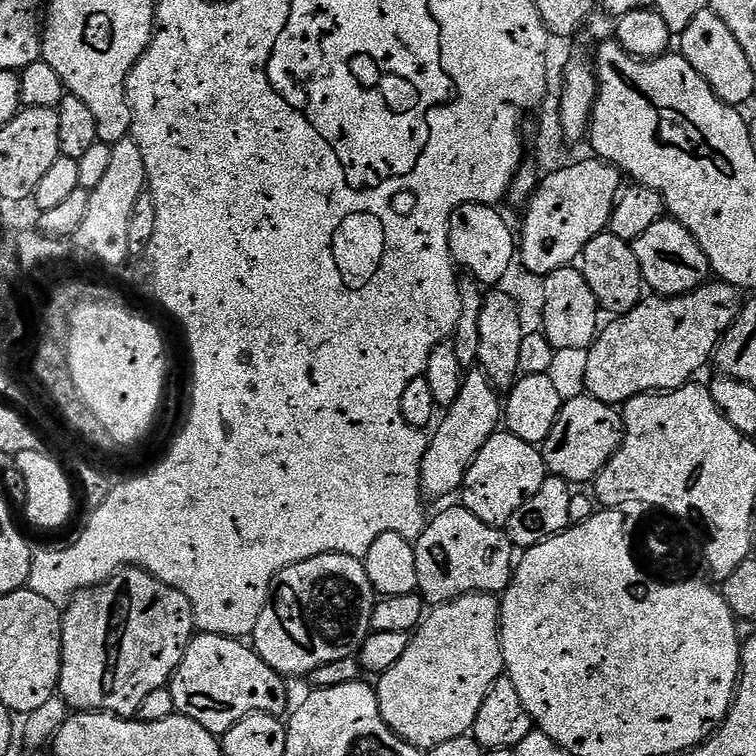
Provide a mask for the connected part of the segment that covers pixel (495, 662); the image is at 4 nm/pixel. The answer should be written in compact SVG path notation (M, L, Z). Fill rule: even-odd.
M471 592L445 604L435 605L425 615L424 621L420 623L420 627L411 633L408 645L406 646L406 654L402 654L402 658L398 658L398 662L394 662L394 666L390 666L390 670L383 672L379 677L380 684L377 683L375 685L376 697L380 700L382 718L407 744L412 744L421 750L442 746L442 742L450 742L450 738L458 738L459 736L466 736L471 733L474 726L474 718L478 718L478 710L482 710L482 702L486 702L486 694L490 690L490 686L494 686L494 682L503 672L504 655L500 649L500 600L493 593Z

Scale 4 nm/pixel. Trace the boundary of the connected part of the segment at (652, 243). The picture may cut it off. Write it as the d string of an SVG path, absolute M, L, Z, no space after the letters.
M665 218L654 222L654 226L650 226L642 238L634 241L634 247L644 283L655 295L684 296L709 283L710 269L702 246L698 246L694 234L690 234L686 226L674 219Z

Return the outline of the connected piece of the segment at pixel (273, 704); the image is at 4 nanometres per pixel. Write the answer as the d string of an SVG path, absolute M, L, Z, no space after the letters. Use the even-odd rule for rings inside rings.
M207 634L197 635L189 642L186 654L170 681L177 713L198 722L198 726L202 726L207 732L217 734L228 732L230 726L234 726L239 720L255 712L283 717L290 708L290 703L288 704L288 684L289 681L278 675L256 653L255 648L249 646L243 639Z

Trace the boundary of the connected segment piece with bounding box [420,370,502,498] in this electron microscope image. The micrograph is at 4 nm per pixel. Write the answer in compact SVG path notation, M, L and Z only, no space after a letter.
M482 370L467 373L460 387L458 398L443 413L442 419L435 425L436 437L428 441L428 449L422 460L420 486L425 497L448 496L459 493L464 487L466 470L474 462L478 450L498 431L502 424L502 396L496 387L488 381Z

